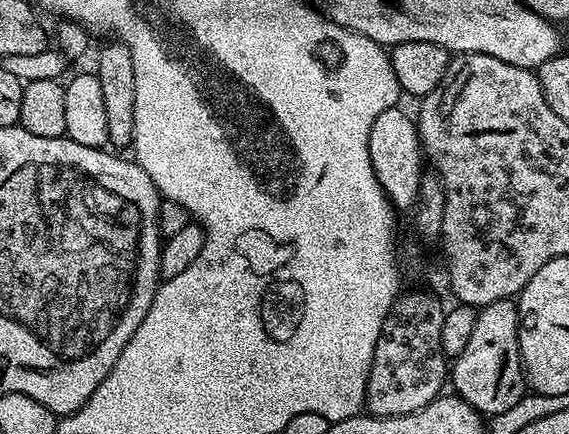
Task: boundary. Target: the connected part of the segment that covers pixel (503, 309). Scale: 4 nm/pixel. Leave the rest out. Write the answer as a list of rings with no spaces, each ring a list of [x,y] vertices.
[[[514,299],[489,302],[475,313],[473,334],[465,350],[454,357],[449,368],[449,384],[454,395],[460,396],[484,417],[490,418],[517,406],[529,385],[519,353],[519,306]]]

